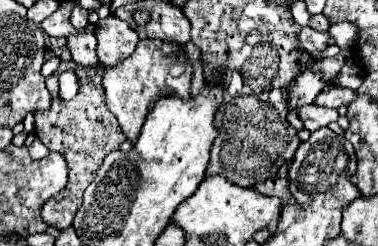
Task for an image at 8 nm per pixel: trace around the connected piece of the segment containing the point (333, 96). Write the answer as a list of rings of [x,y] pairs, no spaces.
[[[332,86],[328,90],[322,90],[312,104],[314,106],[324,106],[324,108],[340,108],[342,104],[348,104],[348,100],[352,100],[352,98],[356,98],[354,90]]]

